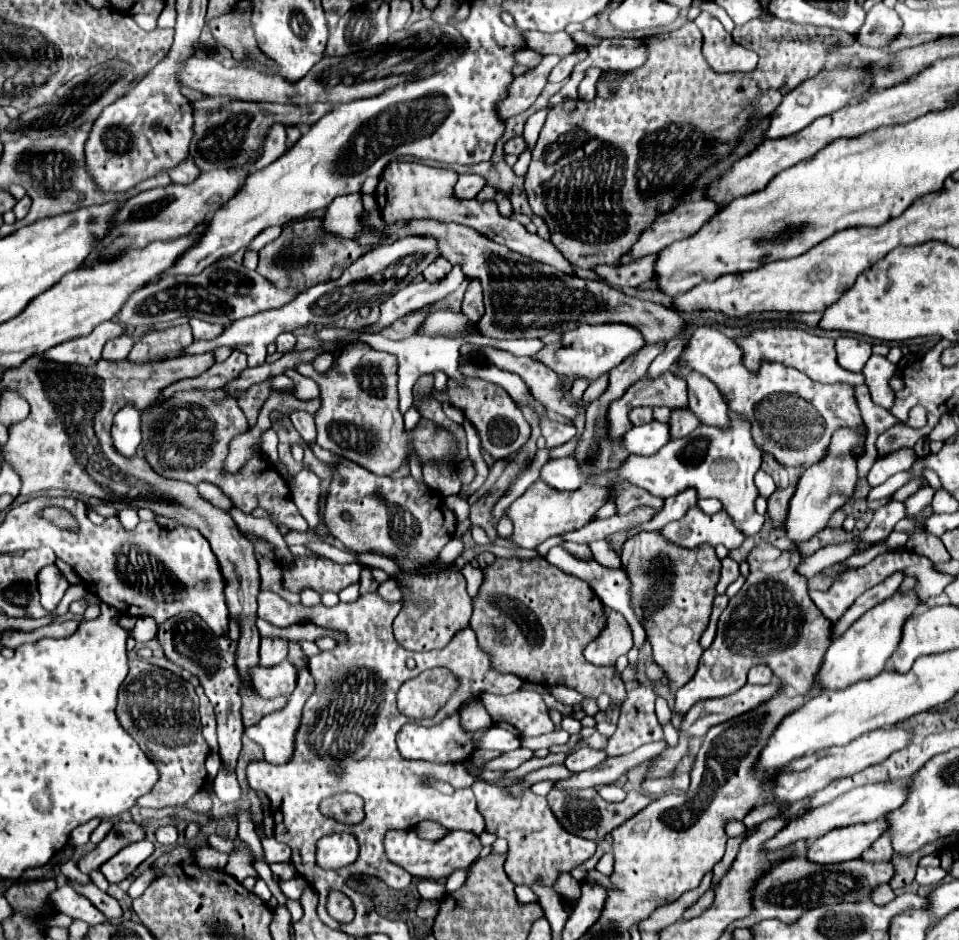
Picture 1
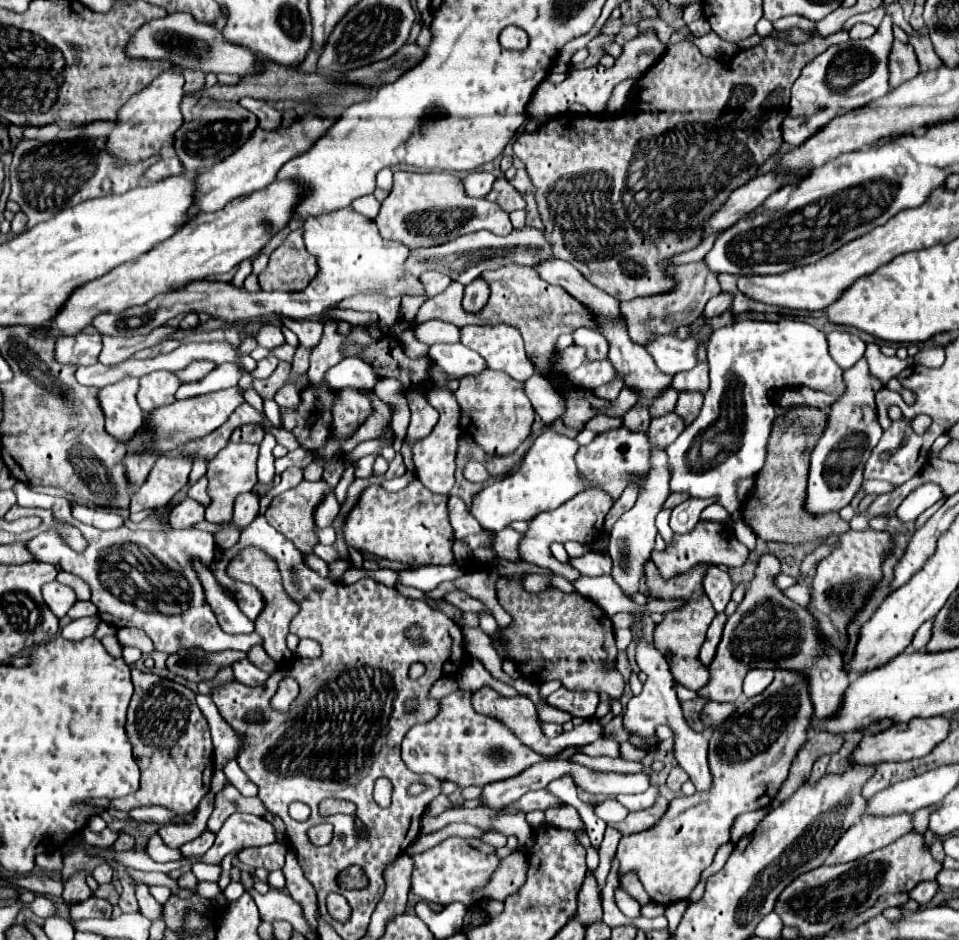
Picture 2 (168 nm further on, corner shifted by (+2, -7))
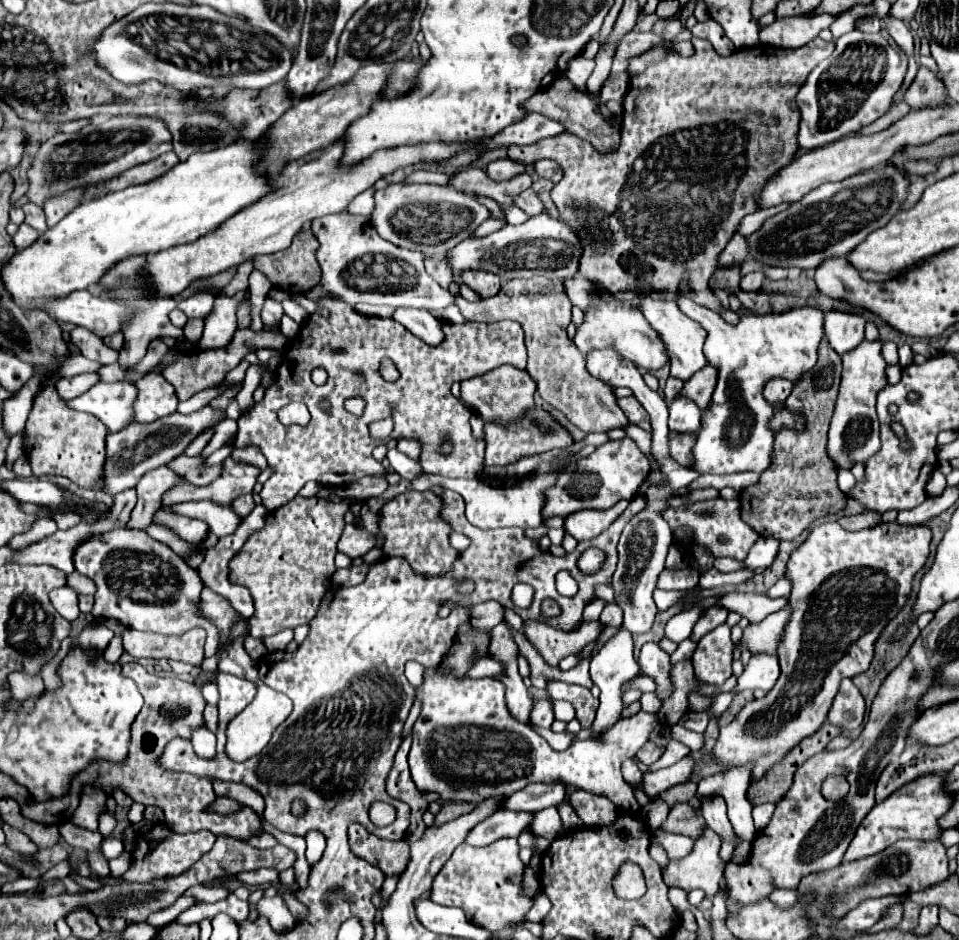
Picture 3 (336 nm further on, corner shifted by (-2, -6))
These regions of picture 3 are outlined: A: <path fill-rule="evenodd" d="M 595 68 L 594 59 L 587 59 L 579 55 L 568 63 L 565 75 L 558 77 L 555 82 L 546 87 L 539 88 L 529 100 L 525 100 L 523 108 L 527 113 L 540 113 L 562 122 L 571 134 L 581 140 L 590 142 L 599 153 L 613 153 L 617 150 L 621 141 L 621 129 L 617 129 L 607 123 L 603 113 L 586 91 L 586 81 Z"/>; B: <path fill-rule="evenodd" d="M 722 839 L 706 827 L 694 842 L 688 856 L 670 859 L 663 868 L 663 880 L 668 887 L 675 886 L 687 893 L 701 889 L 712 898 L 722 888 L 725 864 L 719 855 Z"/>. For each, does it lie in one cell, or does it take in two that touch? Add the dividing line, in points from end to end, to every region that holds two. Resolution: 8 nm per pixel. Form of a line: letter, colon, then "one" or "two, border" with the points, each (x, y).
A: two, border (565, 75), (576, 89), (584, 91)
B: one

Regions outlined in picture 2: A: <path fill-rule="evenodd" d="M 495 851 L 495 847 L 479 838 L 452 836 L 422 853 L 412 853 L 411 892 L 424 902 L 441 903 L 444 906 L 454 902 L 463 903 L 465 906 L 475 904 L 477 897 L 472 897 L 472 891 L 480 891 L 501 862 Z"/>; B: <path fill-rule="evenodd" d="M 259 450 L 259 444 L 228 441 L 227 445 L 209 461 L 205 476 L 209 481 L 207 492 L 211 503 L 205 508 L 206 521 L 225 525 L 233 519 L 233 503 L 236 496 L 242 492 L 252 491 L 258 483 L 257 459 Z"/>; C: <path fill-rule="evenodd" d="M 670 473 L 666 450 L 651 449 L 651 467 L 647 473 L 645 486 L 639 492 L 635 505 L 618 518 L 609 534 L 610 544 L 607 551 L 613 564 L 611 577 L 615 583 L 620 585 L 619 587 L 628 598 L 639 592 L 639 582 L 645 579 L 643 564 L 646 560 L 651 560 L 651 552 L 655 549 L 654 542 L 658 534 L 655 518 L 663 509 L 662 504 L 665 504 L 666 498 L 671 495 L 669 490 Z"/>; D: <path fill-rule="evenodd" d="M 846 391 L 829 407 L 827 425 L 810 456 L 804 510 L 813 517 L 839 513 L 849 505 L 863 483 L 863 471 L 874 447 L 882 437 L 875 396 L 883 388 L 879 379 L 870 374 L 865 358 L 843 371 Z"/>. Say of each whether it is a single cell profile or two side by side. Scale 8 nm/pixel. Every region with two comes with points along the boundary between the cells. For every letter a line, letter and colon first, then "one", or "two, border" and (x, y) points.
A: one
B: one
C: one
D: one

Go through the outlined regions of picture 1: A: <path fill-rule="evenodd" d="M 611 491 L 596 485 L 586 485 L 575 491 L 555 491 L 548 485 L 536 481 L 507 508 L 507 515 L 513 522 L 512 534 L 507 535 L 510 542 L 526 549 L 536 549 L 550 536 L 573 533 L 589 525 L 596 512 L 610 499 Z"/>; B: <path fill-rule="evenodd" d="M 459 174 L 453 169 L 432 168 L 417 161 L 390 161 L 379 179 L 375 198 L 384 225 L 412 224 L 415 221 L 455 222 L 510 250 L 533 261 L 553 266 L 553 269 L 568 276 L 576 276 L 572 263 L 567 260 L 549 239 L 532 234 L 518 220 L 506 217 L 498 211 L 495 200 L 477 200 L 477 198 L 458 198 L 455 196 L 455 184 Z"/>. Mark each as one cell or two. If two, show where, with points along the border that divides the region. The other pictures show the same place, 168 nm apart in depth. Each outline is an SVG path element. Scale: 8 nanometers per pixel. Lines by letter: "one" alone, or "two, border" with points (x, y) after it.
A: one
B: one

